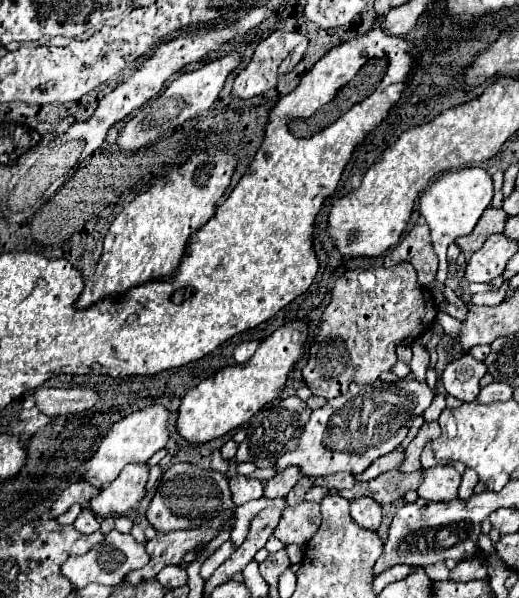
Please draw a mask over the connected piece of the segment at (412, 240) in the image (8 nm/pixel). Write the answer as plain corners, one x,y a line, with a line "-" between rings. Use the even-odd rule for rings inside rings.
415,225
395,247
387,251
385,267
393,267
397,263
411,263
417,271
419,285
429,289
437,273
437,255
429,241
429,225

